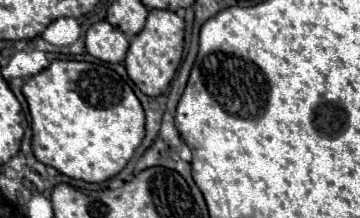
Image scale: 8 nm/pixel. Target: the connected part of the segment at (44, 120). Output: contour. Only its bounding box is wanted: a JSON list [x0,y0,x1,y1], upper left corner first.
[22,60,144,182]

